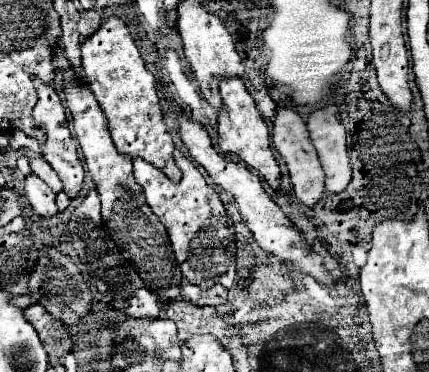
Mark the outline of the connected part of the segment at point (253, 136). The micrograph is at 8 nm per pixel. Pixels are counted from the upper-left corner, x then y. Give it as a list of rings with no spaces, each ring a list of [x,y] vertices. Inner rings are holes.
[[[219,79],[219,89],[223,97],[223,113],[219,113],[219,147],[225,155],[235,157],[249,165],[255,173],[263,175],[271,189],[279,189],[281,185],[281,169],[275,161],[275,153],[269,147],[269,129],[255,107],[253,97],[247,93],[241,79]]]

